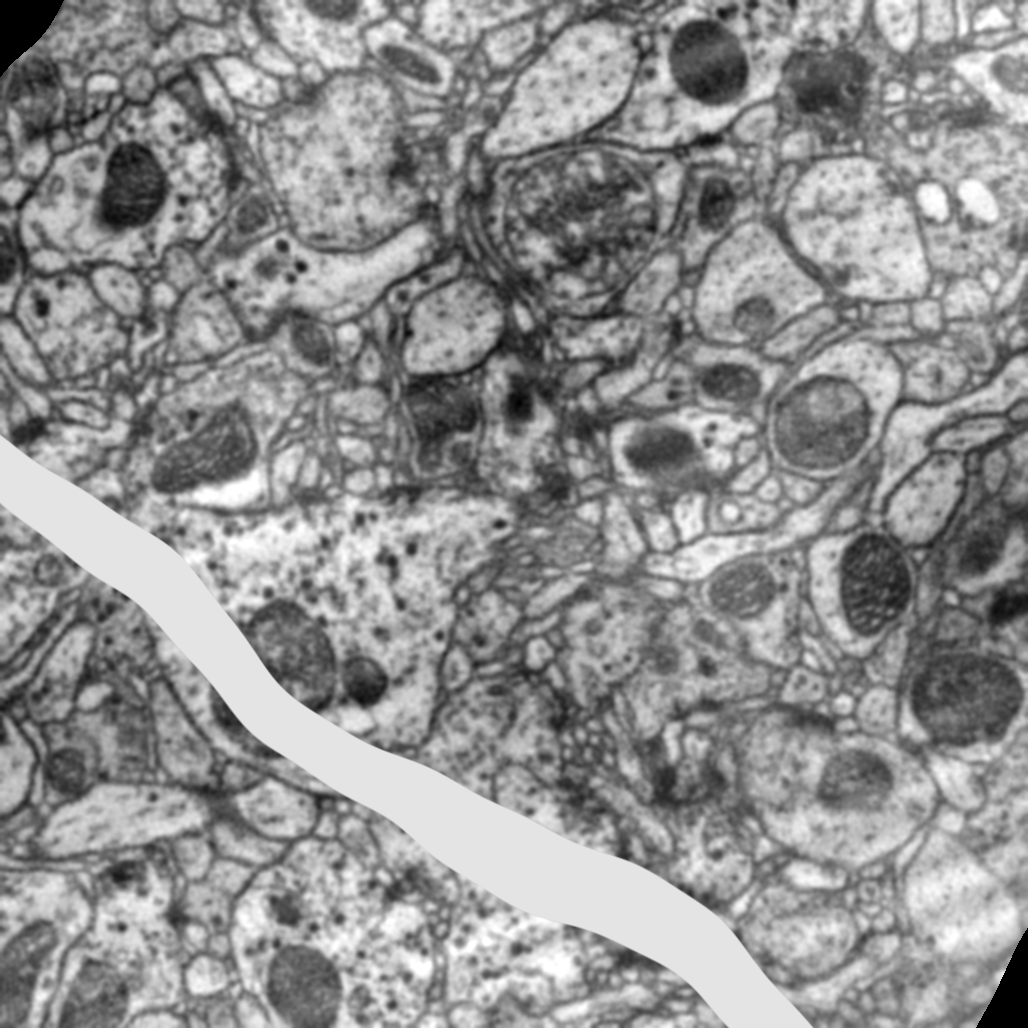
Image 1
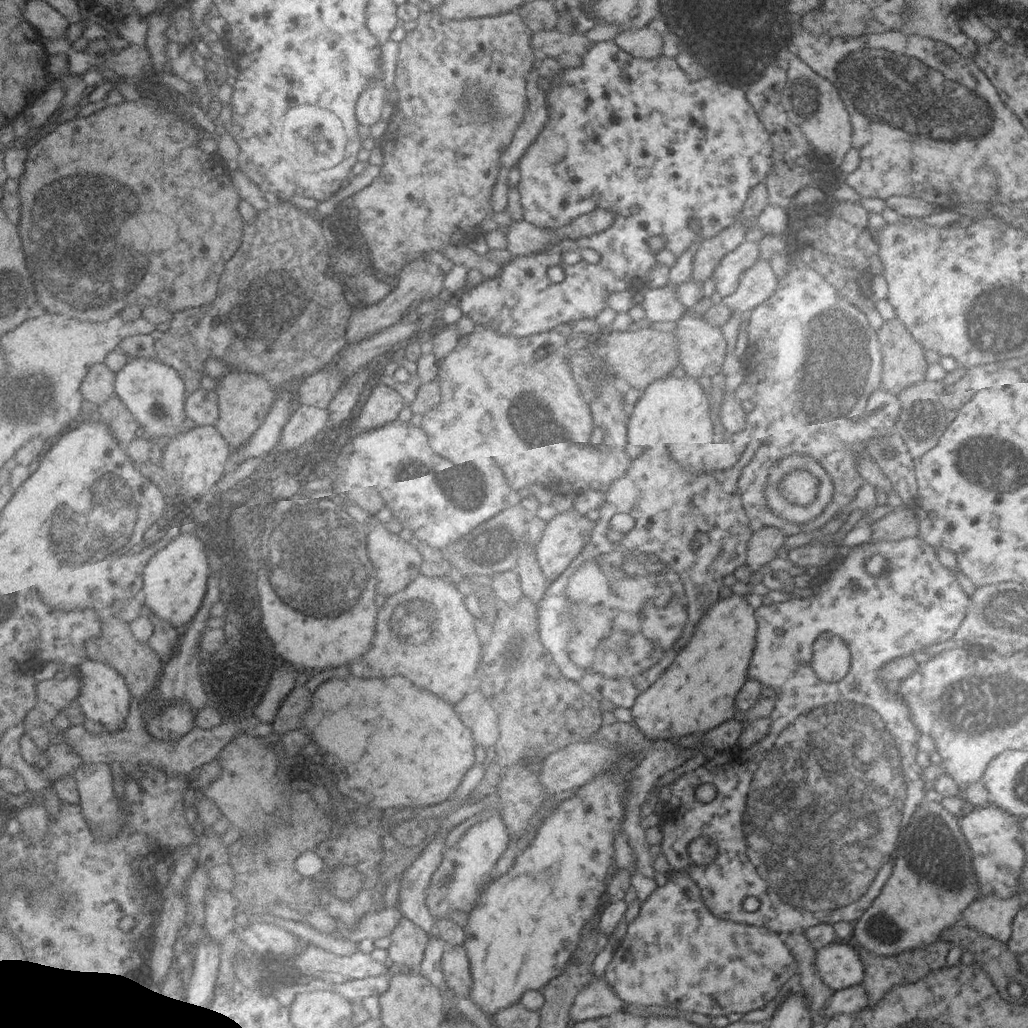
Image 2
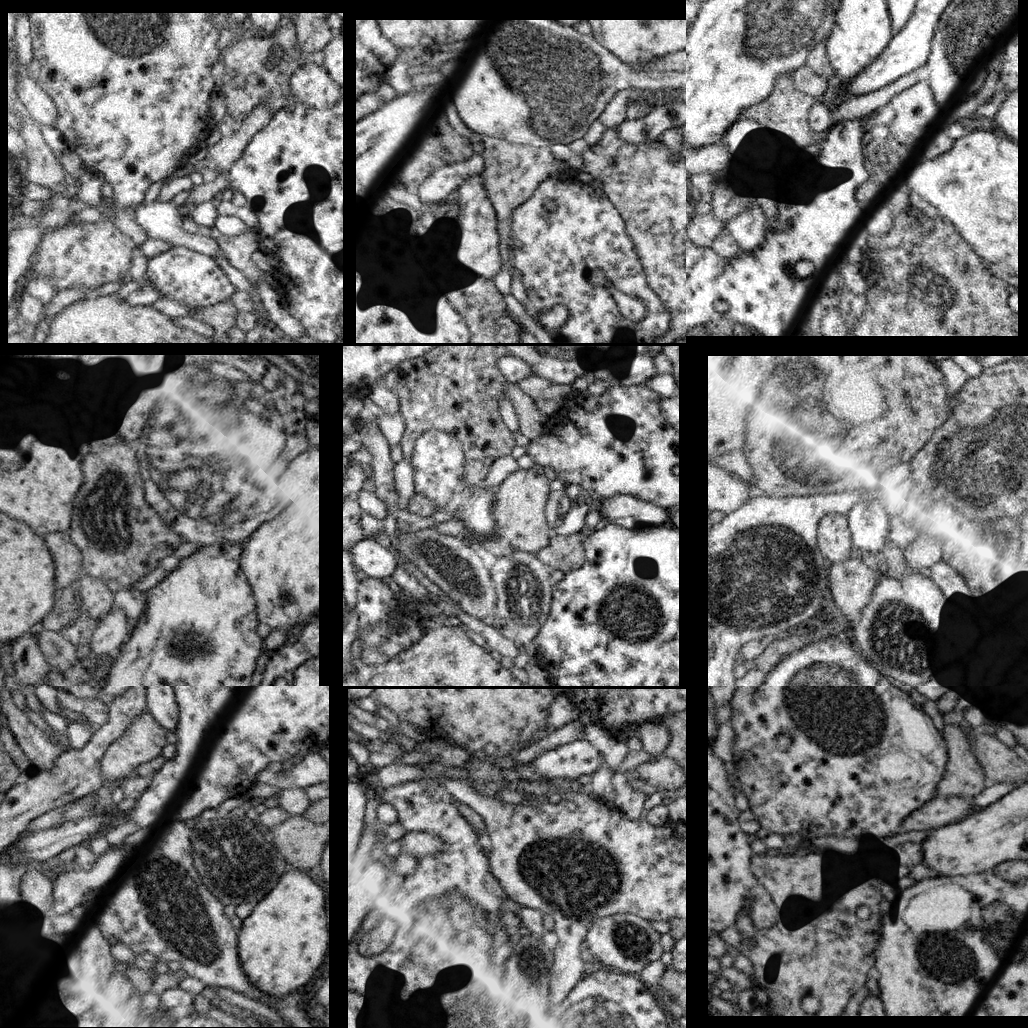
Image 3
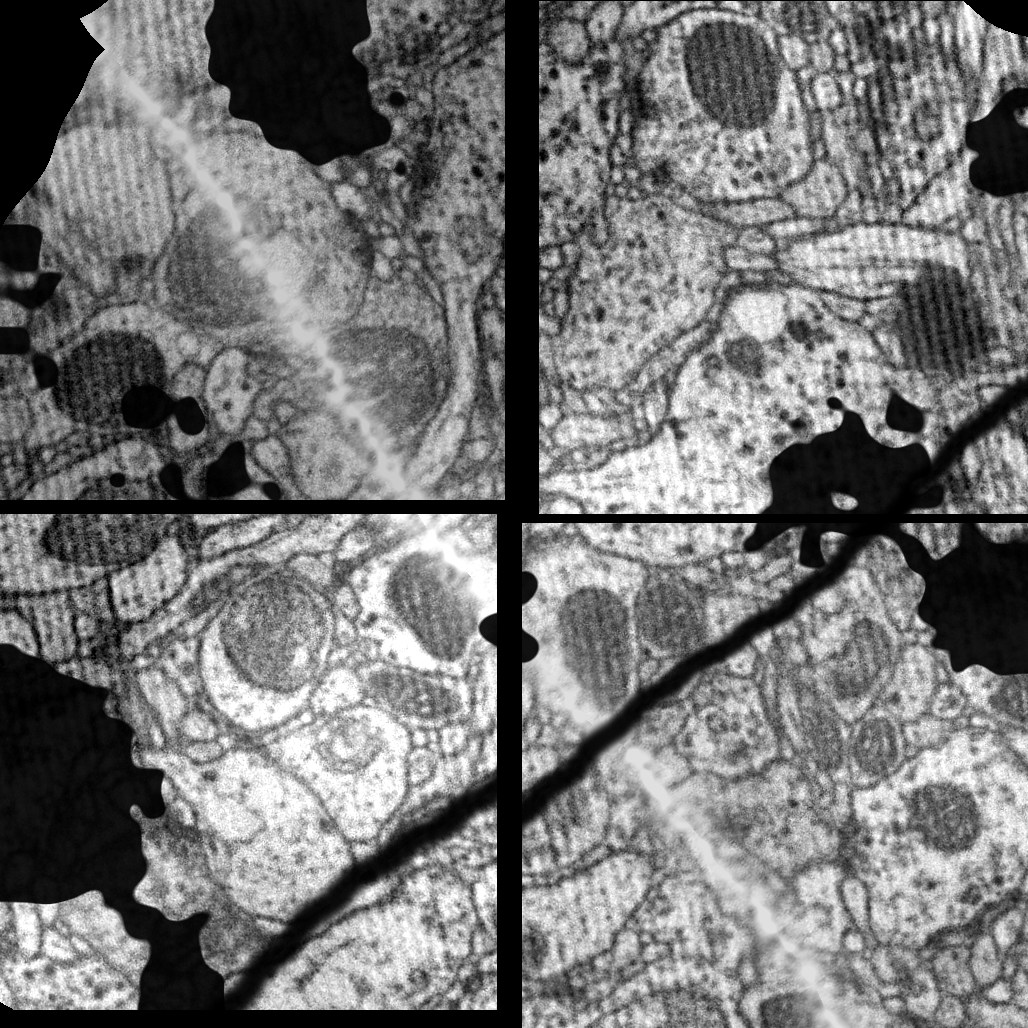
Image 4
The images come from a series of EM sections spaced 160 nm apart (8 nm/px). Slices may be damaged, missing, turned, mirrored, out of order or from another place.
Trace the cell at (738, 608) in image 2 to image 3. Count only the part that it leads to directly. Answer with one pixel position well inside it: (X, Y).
(294, 563)

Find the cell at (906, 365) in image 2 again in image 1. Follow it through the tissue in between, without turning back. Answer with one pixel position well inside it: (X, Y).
(206, 326)

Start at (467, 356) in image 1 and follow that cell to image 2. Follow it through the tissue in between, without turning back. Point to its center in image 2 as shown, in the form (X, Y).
(670, 428)

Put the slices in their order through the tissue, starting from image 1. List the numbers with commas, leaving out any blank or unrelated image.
1, 3, 4, 2

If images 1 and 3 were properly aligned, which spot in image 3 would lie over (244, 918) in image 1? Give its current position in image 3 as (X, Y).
(931, 748)

